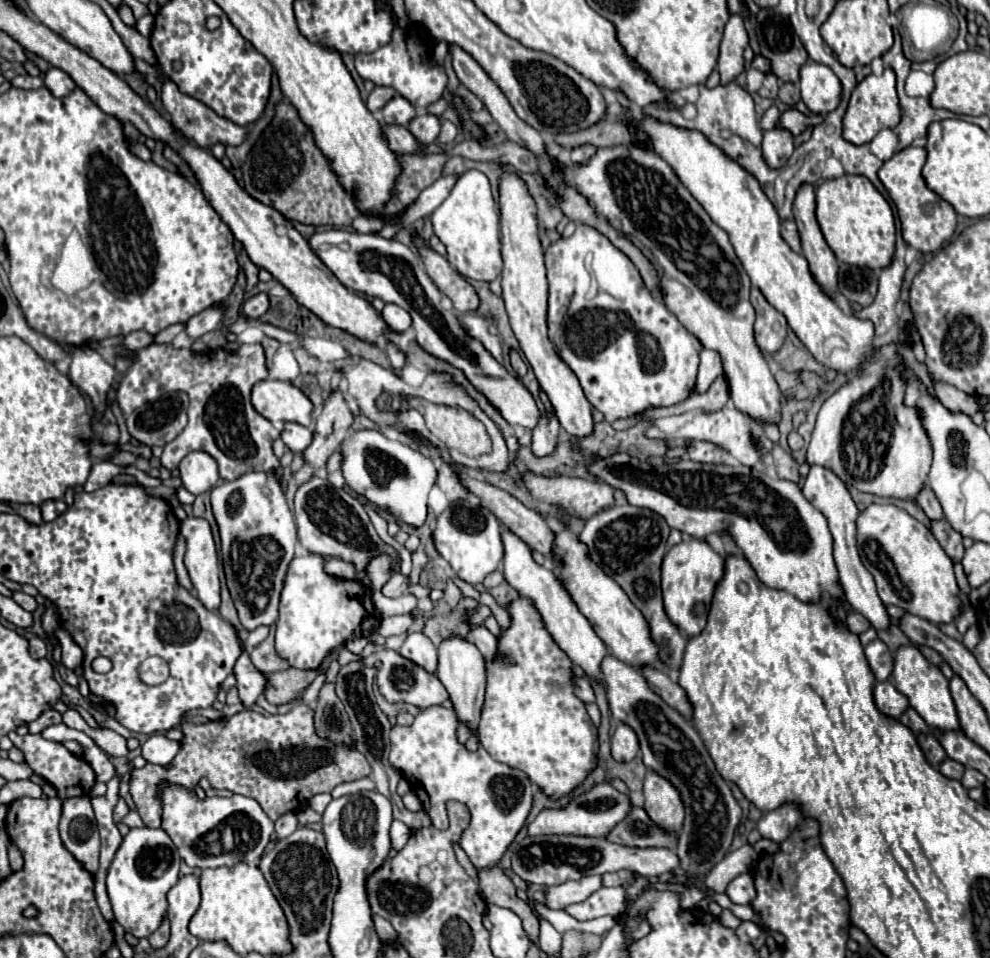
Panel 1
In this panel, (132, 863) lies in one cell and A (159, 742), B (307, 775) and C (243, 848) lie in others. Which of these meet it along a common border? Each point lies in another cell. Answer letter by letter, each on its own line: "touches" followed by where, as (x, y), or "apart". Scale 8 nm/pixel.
A: apart
B: touches (150, 827)
C: touches (172, 842)

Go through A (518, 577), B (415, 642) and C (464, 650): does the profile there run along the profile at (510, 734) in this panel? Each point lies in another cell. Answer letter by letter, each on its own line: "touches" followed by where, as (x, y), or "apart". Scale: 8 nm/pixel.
A: touches (548, 630)
B: apart
C: touches (483, 696)

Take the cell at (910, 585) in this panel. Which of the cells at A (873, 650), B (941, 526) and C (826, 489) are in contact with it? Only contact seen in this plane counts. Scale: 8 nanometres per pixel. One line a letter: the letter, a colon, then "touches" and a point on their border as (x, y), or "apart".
A: apart
B: touches (941, 546)
C: touches (864, 564)

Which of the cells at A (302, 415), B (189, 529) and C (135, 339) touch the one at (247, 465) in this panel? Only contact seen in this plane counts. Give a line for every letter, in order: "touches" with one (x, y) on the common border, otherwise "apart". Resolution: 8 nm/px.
A: touches (254, 407)
B: apart
C: touches (138, 349)

